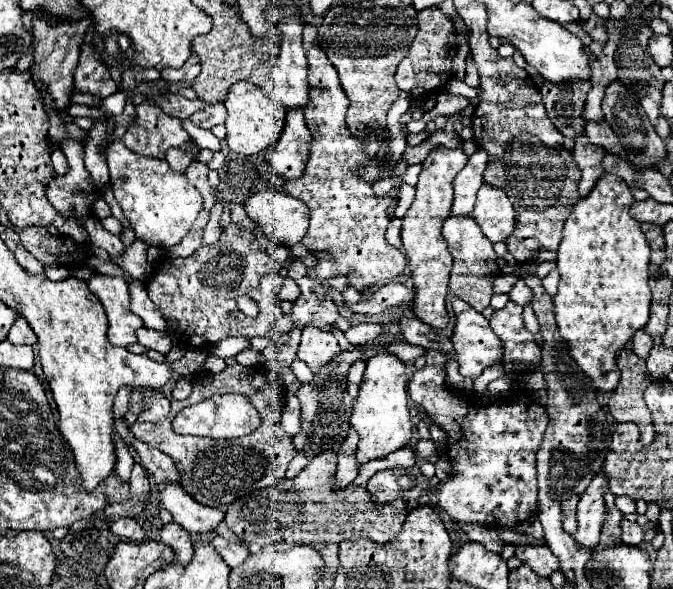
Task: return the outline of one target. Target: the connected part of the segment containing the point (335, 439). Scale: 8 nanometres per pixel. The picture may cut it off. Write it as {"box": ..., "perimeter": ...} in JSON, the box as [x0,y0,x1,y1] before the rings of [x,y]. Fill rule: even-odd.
{"box":[292,348,364,452],"perimeter":[[[362,348],[352,352],[340,352],[336,360],[328,362],[318,376],[310,384],[302,384],[296,392],[300,400],[300,432],[292,436],[296,452],[324,452],[324,450],[338,450],[350,430],[350,414],[352,414],[352,400],[346,392],[346,374],[352,362],[364,356]]]}

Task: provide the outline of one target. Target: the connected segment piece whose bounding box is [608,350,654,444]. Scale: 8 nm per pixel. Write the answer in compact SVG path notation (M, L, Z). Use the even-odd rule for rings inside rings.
M622 350L618 354L618 370L622 374L620 384L610 396L608 410L616 422L636 424L640 428L642 442L650 444L654 438L654 426L644 402L644 390L652 382L652 376L646 370L646 362L632 350Z

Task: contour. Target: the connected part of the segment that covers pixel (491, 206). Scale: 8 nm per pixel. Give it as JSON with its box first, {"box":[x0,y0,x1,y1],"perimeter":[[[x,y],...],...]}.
{"box":[470,184,514,242],"perimeter":[[[482,184],[470,214],[490,242],[506,242],[514,230],[514,208],[504,190]]]}

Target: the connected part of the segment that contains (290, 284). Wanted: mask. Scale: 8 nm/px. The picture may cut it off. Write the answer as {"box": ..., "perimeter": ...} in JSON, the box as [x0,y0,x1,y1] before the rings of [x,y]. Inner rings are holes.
{"box":[280,278,300,302],"perimeter":[[[284,278],[284,286],[280,290],[280,300],[288,300],[294,302],[300,296],[300,288],[292,278]]]}

